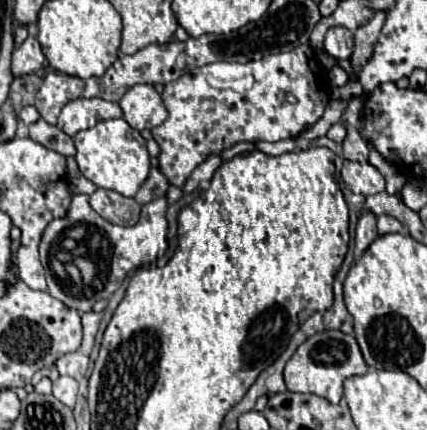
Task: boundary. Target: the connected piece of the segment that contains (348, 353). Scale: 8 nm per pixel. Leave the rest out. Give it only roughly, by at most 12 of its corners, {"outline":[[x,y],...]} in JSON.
{"outline":[[309,336],[285,364],[289,392],[337,404],[365,372],[355,336]]}

